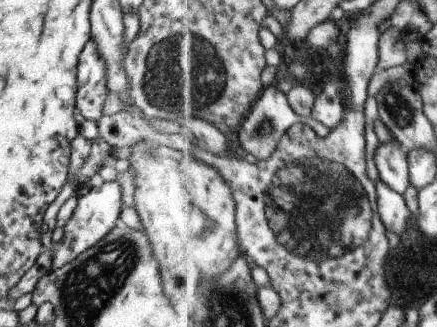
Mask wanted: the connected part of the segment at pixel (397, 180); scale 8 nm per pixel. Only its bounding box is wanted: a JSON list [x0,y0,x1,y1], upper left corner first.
[374,139,412,195]

